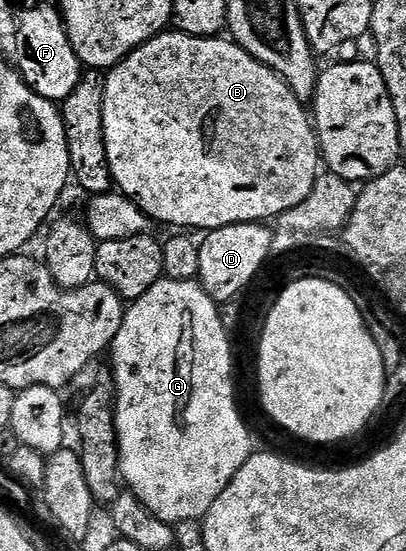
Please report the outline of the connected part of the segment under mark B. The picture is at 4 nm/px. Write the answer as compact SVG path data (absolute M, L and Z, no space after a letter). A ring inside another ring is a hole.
M164 31L150 37L144 45L140 45L110 70L103 83L103 138L114 188L134 201L152 222L176 225L179 231L210 231L230 225L267 223L270 217L271 220L278 219L285 211L301 204L317 180L317 145L313 140L313 125L308 110L307 113L303 110L302 103L295 98L294 91L287 84L275 70L260 63L256 57L251 57L226 36L194 37L178 31Z

